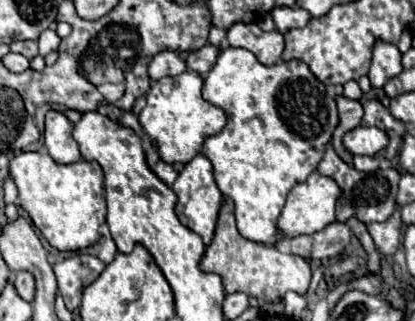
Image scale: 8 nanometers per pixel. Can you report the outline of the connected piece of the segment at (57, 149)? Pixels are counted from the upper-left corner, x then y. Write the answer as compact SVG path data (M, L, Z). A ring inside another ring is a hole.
M57 110L47 112L45 116L45 132L43 132L43 144L49 152L49 156L59 164L71 164L79 162L79 146L73 140L73 124Z

